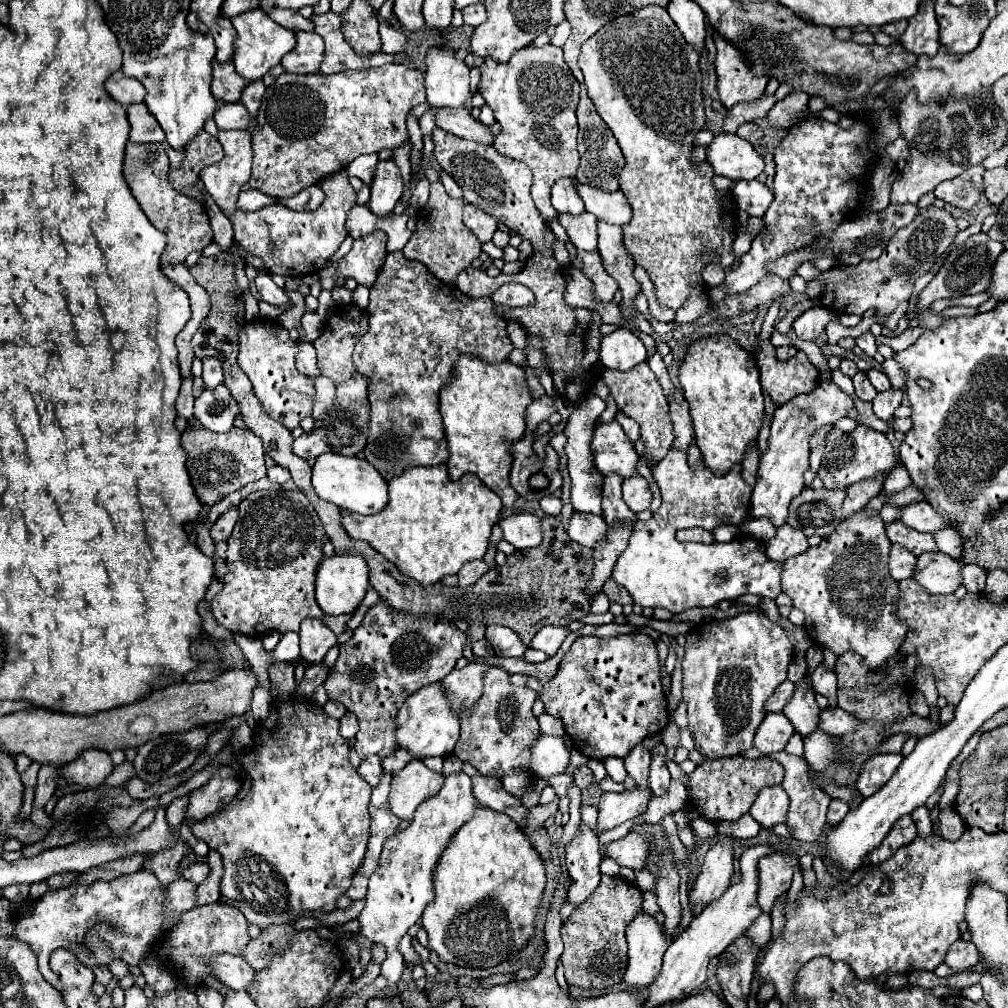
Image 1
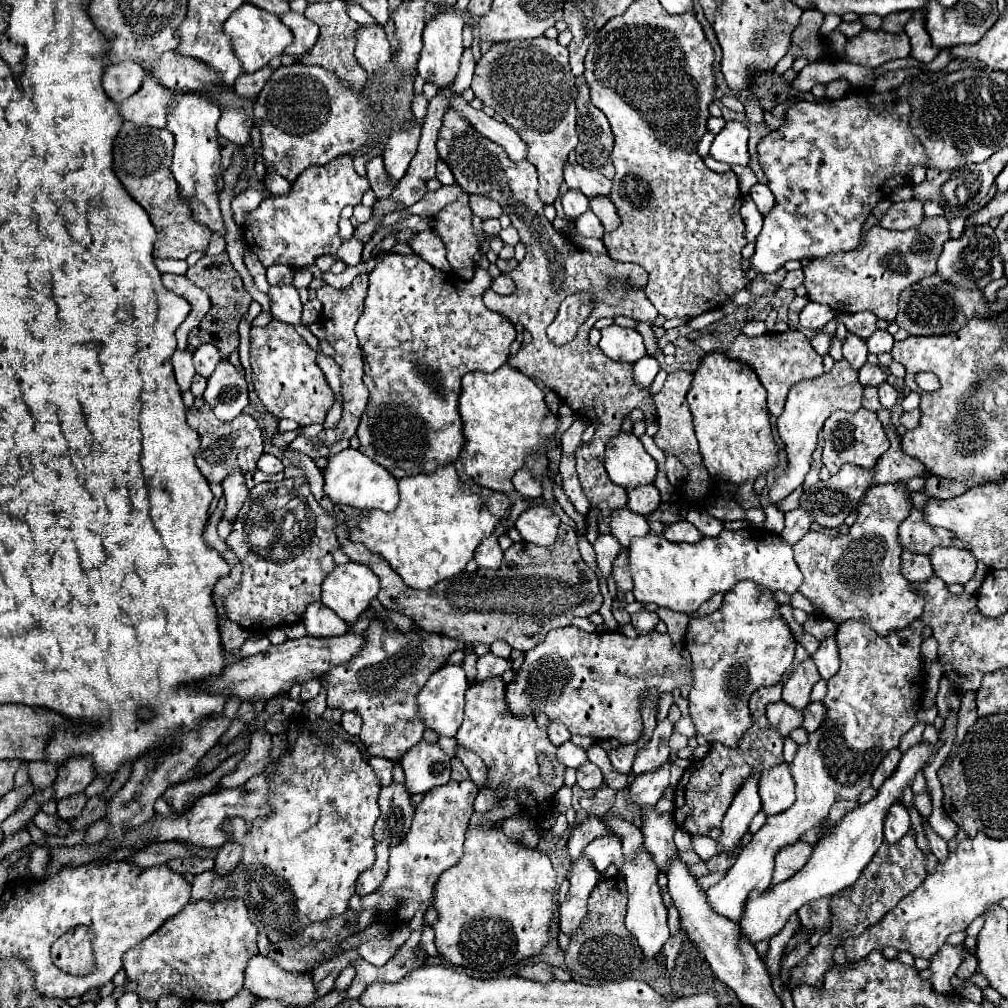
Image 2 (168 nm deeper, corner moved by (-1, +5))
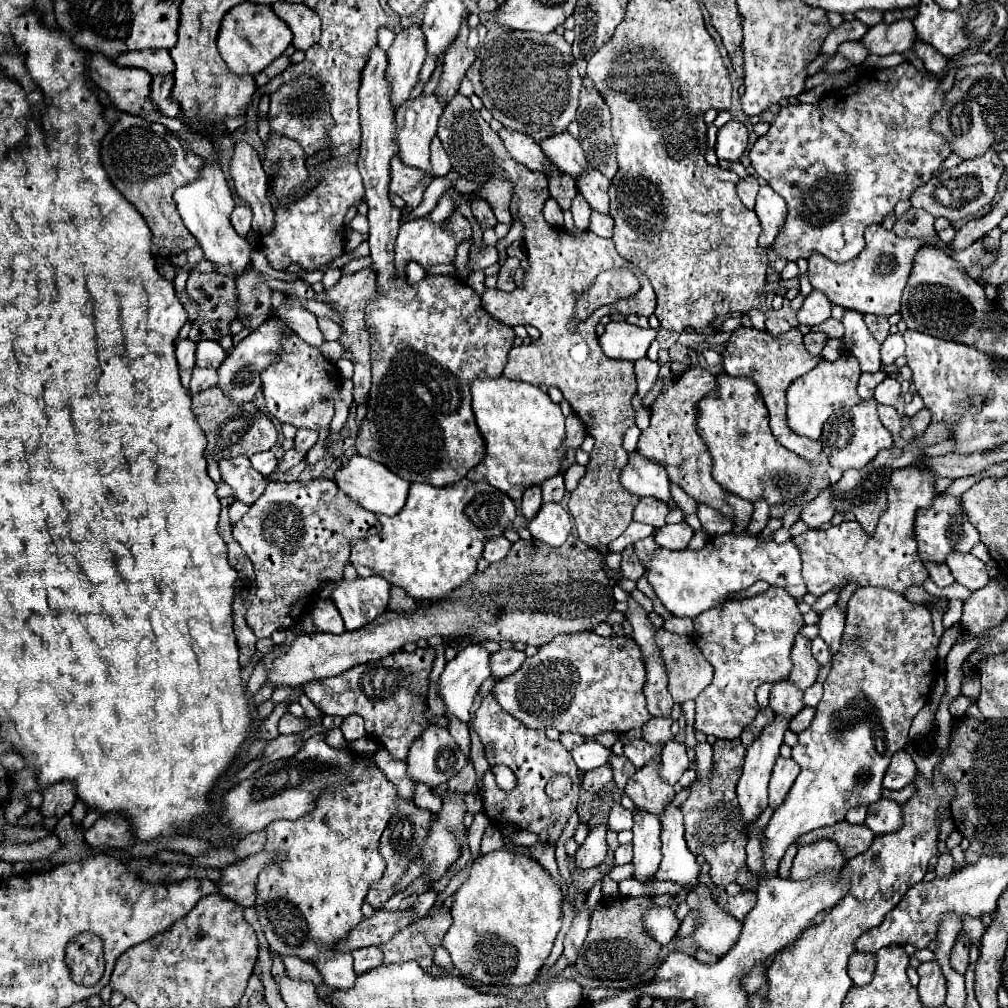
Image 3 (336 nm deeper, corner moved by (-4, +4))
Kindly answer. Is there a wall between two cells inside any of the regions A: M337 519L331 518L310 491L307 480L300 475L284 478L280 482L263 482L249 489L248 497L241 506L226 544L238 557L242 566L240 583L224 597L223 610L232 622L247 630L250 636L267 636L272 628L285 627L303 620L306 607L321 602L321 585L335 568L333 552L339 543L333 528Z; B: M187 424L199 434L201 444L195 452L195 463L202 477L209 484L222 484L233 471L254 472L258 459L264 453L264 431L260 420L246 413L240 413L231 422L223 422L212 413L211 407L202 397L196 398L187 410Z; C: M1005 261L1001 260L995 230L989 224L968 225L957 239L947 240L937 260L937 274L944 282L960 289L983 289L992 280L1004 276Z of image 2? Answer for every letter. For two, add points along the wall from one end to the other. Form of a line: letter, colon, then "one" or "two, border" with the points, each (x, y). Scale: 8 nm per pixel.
A: one
B: one
C: one

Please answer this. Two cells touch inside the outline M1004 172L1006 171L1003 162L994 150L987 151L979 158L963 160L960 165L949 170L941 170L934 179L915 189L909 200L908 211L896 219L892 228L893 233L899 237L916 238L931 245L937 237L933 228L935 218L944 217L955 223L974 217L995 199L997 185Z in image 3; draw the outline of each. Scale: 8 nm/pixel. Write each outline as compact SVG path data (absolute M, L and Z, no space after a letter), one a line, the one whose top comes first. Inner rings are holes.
M989 150L979 158L963 160L960 165L938 172L934 179L915 189L909 206L924 209L933 217L949 219L951 223L970 219L995 199L997 185L1004 172L1006 171L998 153Z
M909 206L908 211L896 219L892 231L899 237L912 237L931 245L937 237L933 228L935 218L924 209Z

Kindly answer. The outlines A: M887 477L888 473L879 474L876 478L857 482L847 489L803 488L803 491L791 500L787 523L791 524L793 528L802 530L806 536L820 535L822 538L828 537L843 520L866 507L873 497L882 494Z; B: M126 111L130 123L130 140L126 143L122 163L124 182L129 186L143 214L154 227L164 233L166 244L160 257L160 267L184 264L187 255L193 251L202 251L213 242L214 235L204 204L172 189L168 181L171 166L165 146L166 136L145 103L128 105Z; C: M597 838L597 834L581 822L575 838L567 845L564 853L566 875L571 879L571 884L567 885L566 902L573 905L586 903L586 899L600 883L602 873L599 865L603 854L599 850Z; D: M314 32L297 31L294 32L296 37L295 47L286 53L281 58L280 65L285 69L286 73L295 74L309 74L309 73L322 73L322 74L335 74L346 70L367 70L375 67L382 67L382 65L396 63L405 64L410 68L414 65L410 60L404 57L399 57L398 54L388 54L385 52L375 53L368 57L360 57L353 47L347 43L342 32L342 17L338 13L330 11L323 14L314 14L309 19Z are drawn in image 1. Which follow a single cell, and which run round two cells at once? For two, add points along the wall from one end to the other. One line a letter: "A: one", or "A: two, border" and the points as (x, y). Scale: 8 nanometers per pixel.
A: two, border (847, 489), (841, 507), (841, 516), (844, 519)
B: two, border (130, 140), (135, 142), (164, 142)
C: one
D: two, border (314, 32), (318, 34), (323, 44), (322, 58), (317, 67), (318, 72)

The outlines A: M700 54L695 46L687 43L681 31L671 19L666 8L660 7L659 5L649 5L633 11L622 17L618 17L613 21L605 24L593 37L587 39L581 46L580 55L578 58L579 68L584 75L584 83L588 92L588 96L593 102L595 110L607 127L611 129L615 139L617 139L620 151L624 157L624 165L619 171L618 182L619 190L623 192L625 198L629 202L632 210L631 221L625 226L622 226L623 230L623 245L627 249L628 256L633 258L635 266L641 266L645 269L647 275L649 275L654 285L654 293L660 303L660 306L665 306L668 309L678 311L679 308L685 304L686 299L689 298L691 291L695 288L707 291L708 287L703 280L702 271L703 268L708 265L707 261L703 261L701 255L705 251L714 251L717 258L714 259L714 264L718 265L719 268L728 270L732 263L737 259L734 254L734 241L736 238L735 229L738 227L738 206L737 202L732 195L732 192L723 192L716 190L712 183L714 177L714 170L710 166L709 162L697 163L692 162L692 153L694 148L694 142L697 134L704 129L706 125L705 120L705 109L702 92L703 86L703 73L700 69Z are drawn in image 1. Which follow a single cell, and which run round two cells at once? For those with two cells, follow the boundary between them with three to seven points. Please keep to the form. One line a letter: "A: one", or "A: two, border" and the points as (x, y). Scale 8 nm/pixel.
A: one

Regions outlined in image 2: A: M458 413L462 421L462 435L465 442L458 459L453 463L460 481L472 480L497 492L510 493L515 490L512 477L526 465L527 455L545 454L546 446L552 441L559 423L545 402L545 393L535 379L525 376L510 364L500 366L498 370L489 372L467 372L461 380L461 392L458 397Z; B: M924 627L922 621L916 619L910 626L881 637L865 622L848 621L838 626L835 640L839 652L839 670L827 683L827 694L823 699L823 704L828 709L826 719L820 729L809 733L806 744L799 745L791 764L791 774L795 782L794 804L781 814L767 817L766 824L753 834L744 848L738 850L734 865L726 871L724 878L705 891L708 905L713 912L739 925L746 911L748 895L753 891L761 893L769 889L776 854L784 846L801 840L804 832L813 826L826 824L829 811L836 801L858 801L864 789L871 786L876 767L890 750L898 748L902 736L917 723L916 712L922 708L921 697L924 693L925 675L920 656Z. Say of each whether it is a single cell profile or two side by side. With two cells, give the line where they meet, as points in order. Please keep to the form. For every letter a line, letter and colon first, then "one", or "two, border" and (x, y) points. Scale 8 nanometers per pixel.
A: one
B: one

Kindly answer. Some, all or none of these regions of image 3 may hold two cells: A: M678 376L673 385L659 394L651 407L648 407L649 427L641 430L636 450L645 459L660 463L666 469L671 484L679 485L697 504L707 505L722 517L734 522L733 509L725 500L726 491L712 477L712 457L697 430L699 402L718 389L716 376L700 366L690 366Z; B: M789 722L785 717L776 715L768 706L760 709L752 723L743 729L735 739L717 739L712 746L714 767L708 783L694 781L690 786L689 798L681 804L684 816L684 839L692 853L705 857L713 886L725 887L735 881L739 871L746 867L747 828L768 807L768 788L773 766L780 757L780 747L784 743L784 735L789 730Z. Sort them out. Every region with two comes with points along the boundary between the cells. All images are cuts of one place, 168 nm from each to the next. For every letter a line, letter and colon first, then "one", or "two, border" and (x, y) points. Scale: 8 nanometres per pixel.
A: one
B: two, border (775, 714), (746, 747), (741, 774), (735, 786), (741, 817), (750, 825)

